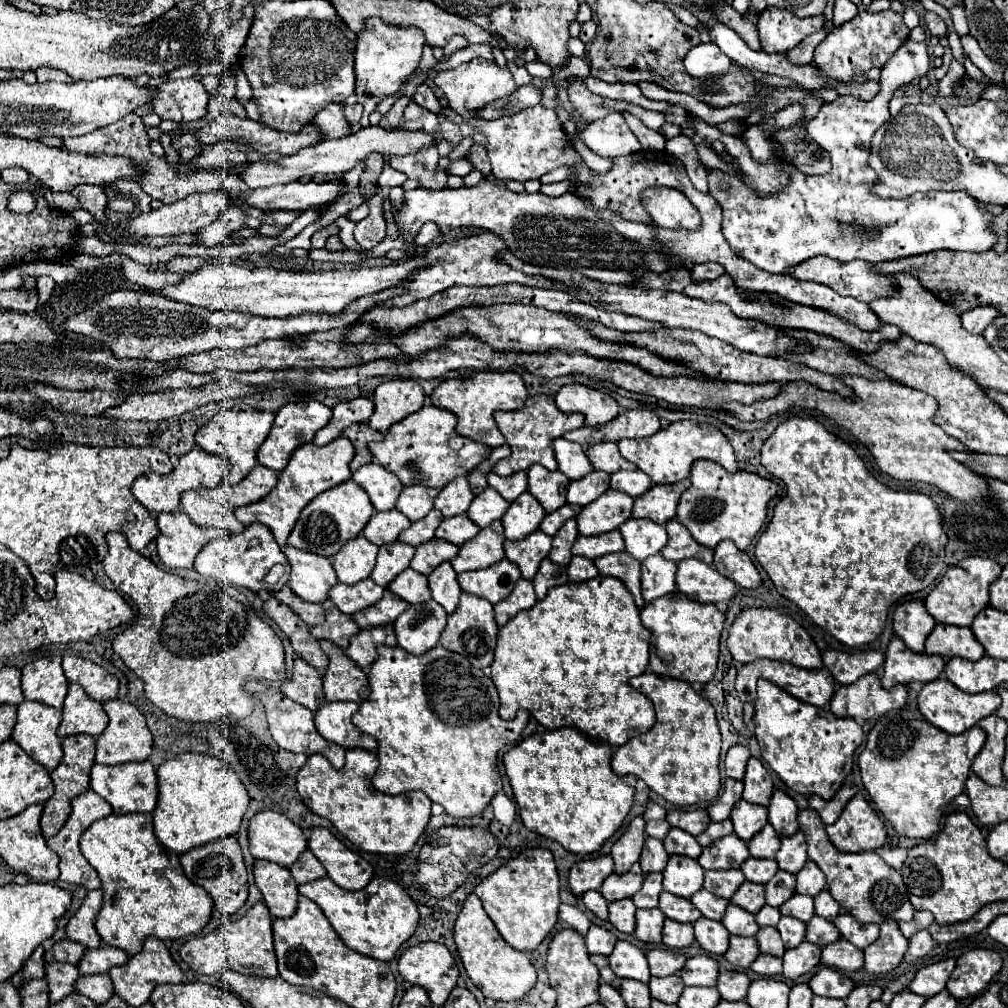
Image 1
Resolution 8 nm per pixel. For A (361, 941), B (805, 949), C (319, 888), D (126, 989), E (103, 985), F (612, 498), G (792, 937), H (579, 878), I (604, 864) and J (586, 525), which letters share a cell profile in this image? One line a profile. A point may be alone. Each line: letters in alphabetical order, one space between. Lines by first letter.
A C
B
D
E
F J
G
H I

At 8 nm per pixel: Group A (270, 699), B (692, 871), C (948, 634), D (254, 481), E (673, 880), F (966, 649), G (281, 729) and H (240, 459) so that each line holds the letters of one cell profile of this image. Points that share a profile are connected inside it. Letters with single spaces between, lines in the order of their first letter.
A G
B E
C F
D
H

